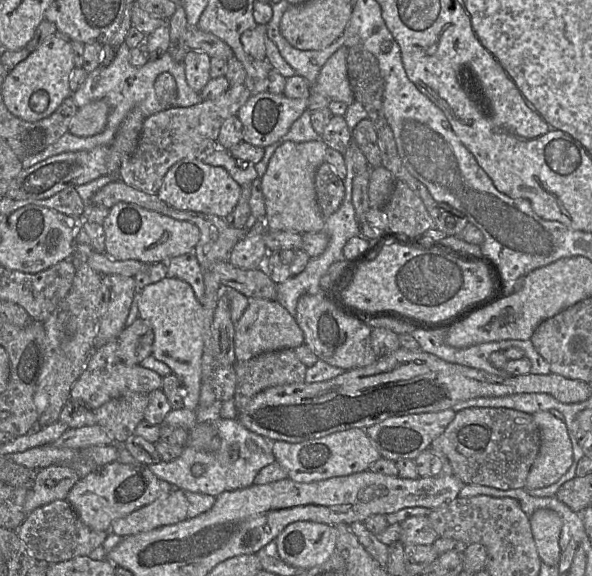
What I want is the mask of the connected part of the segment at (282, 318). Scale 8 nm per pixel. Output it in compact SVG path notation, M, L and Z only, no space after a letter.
M249 298L249 304L235 323L235 356L238 361L249 360L261 353L282 349L294 349L304 344L304 336L291 315L276 300Z

